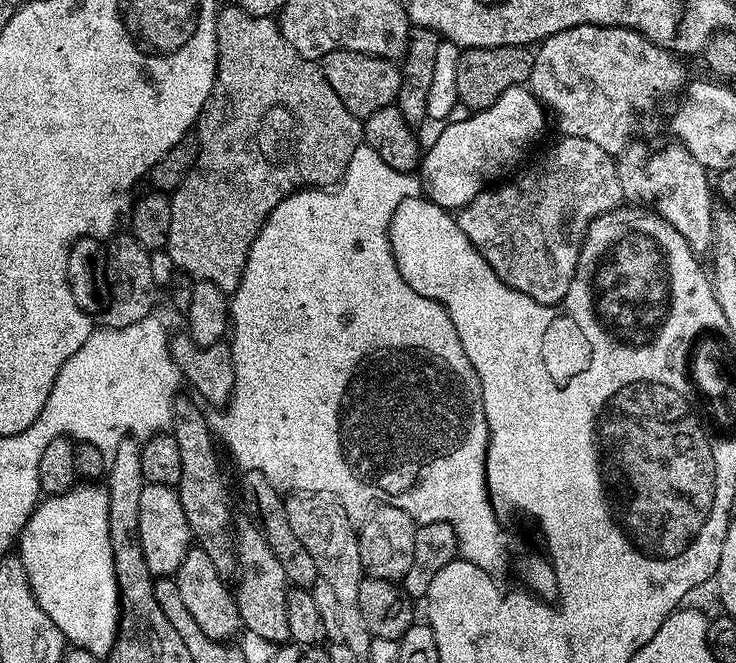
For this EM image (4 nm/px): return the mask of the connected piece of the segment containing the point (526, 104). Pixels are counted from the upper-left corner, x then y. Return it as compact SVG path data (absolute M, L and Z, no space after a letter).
M517 86L506 90L506 94L497 98L489 108L483 108L480 112L472 112L465 120L455 120L445 123L441 127L445 128L437 134L436 141L429 148L427 145L422 156L425 188L423 191L426 193L427 199L434 201L438 207L449 210L464 208L480 192L503 181L507 177L504 176L507 172L515 173L517 171L515 168L527 158L528 151L539 142L544 127L550 124L544 105L540 103L540 99L532 93L531 87L528 86Z

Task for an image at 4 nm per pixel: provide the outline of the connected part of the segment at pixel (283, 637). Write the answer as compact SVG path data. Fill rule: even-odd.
M237 519L234 524L238 581L240 580L240 585L235 585L234 595L240 611L240 622L245 629L249 628L254 635L261 636L264 640L284 642L289 639L286 598L290 591L290 581L263 532L249 520Z

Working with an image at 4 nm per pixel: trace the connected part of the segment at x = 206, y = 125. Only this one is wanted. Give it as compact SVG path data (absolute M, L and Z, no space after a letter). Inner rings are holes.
M239 6L232 8L221 7L216 13L216 81L212 87L212 97L198 121L200 132L200 153L196 156L196 165L188 172L188 177L176 188L176 193L171 193L172 209L170 210L170 234L166 251L176 263L181 273L189 272L196 280L205 280L218 286L226 294L235 292L240 285L240 279L246 266L246 258L254 238L260 233L260 228L268 221L268 216L276 209L287 196L313 186L336 186L344 179L348 171L350 158L356 156L356 149L362 144L362 124L346 106L342 106L342 98L334 94L334 86L326 82L324 69L317 61L302 58L290 42L282 34L279 23L271 16L252 16L244 12Z

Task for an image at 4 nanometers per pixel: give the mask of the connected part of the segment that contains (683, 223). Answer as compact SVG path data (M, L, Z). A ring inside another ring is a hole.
M644 142L625 148L616 165L625 197L633 196L636 199L633 201L651 206L663 220L674 226L674 230L678 230L678 234L682 234L682 238L686 238L693 252L707 253L716 238L712 217L714 188L708 185L709 173L679 142L671 142L653 152L640 143Z

